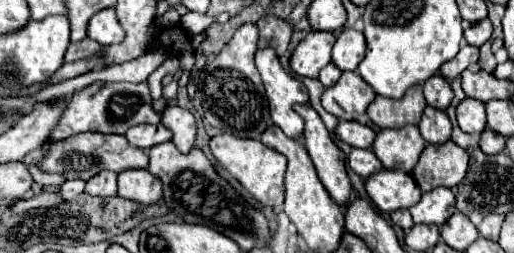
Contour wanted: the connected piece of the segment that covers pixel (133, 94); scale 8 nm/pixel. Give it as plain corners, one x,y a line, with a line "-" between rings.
93,83
81,91
77,91
67,109
63,111
61,119
57,121
57,125
53,127
51,135
47,137
47,141
25,155
23,163
25,165
41,165
41,161
45,159
45,153
49,149
49,143
57,143
63,141
67,137
73,137
77,133
85,133
85,131
93,131
93,133
117,133
123,135
129,127
139,125
139,123
159,123
159,115
153,111
151,107
151,97
149,97
149,87
147,83

